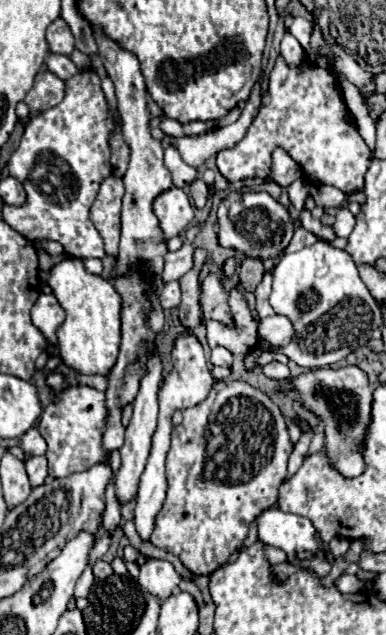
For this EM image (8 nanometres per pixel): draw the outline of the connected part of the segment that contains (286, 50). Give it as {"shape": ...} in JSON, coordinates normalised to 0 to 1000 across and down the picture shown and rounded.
{"shape":[[[746,47],[736,50],[736,60],[731,60],[731,88],[751,104],[767,104],[767,101],[777,101],[788,94],[782,72],[772,69],[772,63]]]}

